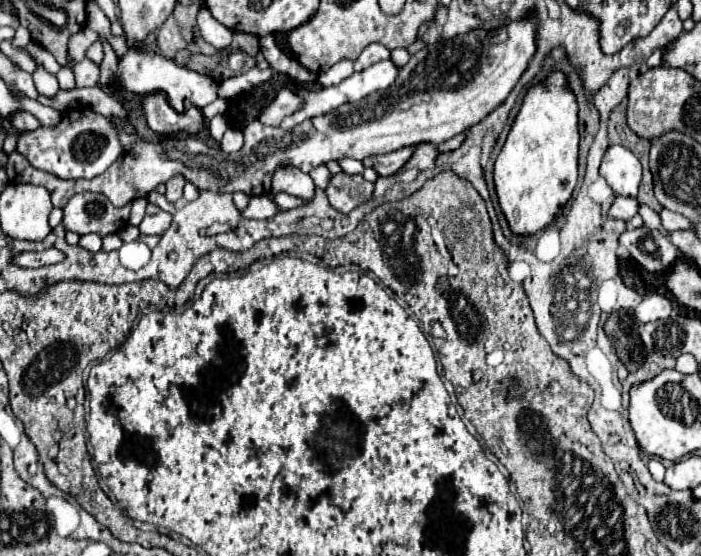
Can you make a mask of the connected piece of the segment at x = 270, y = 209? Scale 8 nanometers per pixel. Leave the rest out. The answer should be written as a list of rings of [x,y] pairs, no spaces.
[[[260,195],[250,199],[250,205],[242,215],[250,219],[272,219],[278,213],[280,213],[280,207],[274,201],[270,201],[266,195]]]

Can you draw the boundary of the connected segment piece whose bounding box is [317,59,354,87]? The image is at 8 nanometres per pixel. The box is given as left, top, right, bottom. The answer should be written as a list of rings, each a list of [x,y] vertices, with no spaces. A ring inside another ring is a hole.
[[[344,59],[344,61],[338,61],[336,65],[332,65],[328,71],[320,72],[317,81],[323,87],[335,86],[342,80],[350,77],[352,73],[354,73],[354,65],[352,65],[352,61]]]

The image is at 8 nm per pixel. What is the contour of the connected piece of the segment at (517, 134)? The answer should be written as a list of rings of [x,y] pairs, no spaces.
[[[552,73],[544,85],[532,87],[522,103],[520,113],[508,133],[508,139],[494,165],[494,183],[500,209],[514,235],[534,235],[546,229],[562,215],[564,205],[572,197],[578,179],[578,105],[576,97],[566,89],[562,73]]]

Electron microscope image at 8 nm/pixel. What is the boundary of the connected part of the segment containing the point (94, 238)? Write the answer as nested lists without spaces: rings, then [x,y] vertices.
[[[90,233],[90,235],[82,235],[82,237],[80,237],[80,243],[78,243],[78,245],[82,245],[84,249],[88,249],[88,251],[96,253],[96,251],[100,251],[100,249],[102,249],[102,239],[100,239],[98,235]]]

